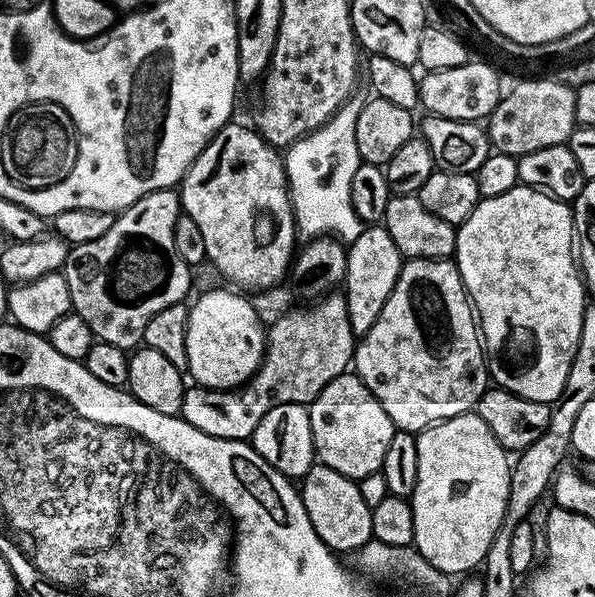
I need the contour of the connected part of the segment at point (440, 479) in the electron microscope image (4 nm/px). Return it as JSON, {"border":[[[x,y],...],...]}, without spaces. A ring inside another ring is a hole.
{"border":[[[474,410],[430,424],[415,441],[417,486],[409,497],[415,531],[413,547],[438,572],[474,573],[505,518],[511,481],[508,453]]]}

